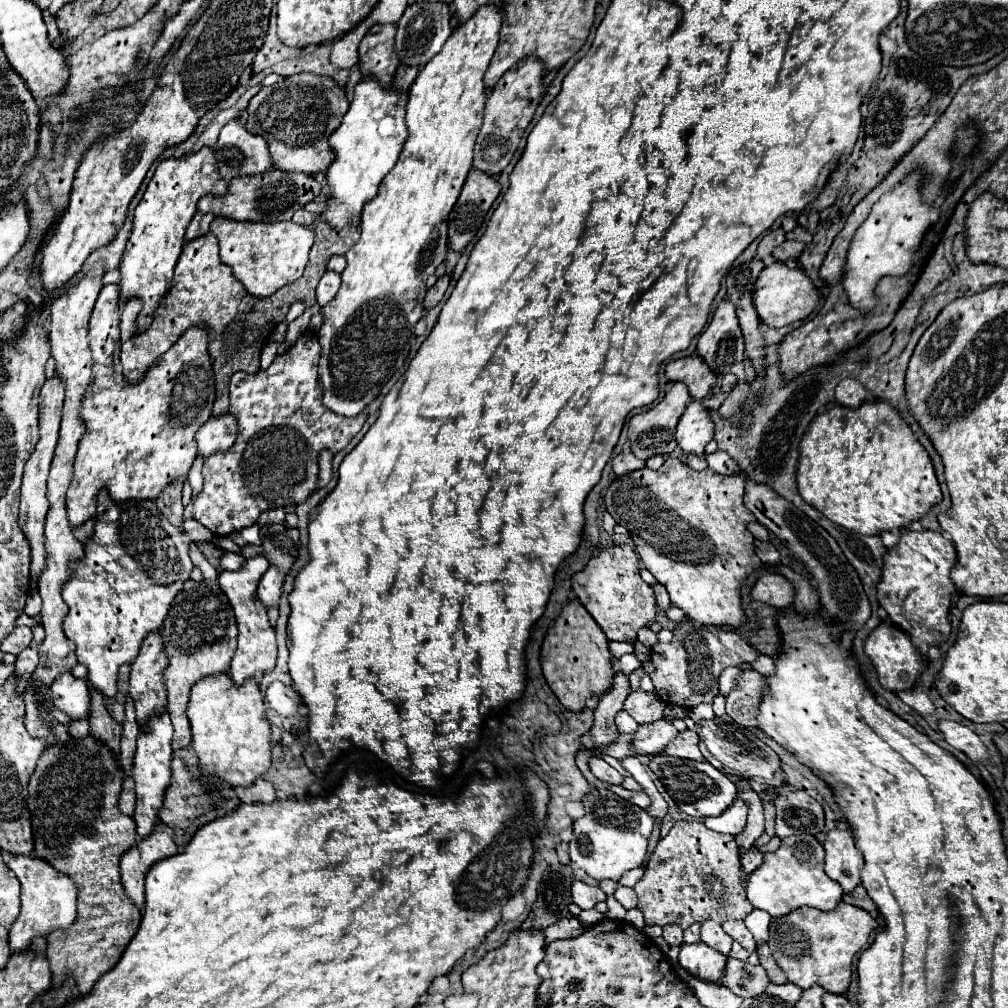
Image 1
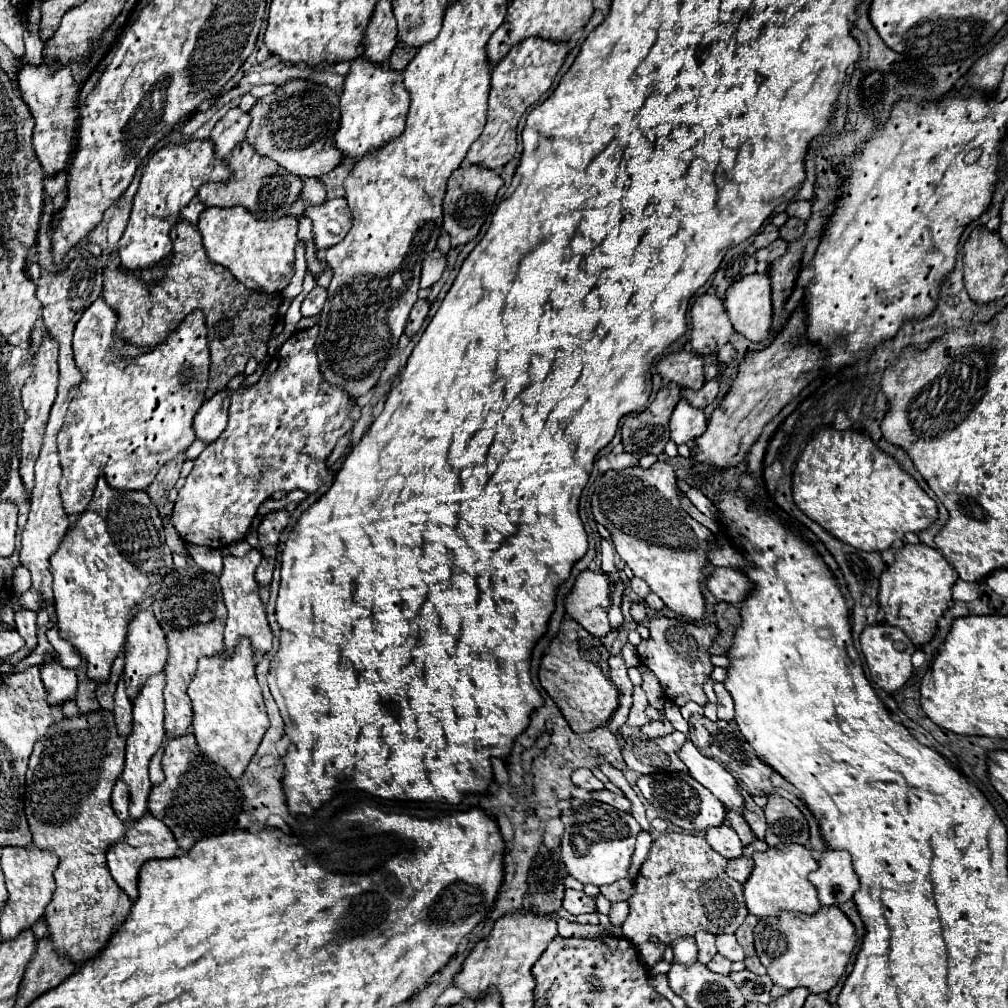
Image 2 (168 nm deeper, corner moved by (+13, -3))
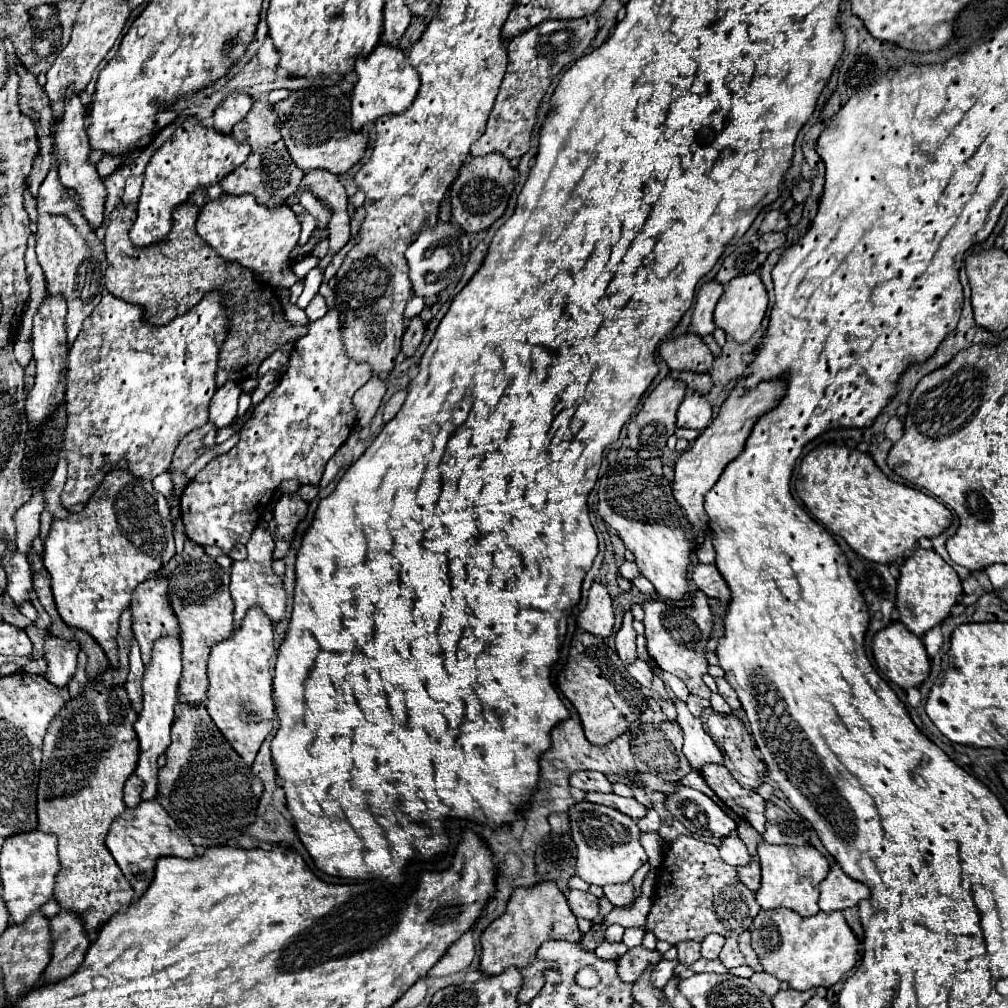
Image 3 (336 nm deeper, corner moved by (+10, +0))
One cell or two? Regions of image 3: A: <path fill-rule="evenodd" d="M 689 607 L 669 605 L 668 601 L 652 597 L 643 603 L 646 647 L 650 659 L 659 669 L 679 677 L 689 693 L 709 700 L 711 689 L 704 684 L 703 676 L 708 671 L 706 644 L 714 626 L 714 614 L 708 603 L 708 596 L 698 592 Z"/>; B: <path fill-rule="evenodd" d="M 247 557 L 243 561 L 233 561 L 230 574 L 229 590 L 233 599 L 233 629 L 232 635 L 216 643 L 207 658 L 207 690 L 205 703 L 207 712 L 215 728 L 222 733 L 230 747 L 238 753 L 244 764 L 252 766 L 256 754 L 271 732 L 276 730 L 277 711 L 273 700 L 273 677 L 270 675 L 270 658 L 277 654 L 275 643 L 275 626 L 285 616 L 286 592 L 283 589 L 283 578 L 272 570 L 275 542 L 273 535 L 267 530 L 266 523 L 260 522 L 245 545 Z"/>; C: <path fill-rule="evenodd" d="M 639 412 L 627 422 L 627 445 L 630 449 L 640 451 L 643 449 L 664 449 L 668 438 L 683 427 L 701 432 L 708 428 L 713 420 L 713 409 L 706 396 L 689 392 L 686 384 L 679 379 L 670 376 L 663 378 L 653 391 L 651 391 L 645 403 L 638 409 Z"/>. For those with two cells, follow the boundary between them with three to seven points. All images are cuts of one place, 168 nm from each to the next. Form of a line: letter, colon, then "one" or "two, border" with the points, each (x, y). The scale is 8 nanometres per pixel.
A: one
B: two, border (273, 622), (258, 607), (252, 607), (241, 620), (237, 630)
C: two, border (688, 391), (676, 409), (675, 425), (677, 427)

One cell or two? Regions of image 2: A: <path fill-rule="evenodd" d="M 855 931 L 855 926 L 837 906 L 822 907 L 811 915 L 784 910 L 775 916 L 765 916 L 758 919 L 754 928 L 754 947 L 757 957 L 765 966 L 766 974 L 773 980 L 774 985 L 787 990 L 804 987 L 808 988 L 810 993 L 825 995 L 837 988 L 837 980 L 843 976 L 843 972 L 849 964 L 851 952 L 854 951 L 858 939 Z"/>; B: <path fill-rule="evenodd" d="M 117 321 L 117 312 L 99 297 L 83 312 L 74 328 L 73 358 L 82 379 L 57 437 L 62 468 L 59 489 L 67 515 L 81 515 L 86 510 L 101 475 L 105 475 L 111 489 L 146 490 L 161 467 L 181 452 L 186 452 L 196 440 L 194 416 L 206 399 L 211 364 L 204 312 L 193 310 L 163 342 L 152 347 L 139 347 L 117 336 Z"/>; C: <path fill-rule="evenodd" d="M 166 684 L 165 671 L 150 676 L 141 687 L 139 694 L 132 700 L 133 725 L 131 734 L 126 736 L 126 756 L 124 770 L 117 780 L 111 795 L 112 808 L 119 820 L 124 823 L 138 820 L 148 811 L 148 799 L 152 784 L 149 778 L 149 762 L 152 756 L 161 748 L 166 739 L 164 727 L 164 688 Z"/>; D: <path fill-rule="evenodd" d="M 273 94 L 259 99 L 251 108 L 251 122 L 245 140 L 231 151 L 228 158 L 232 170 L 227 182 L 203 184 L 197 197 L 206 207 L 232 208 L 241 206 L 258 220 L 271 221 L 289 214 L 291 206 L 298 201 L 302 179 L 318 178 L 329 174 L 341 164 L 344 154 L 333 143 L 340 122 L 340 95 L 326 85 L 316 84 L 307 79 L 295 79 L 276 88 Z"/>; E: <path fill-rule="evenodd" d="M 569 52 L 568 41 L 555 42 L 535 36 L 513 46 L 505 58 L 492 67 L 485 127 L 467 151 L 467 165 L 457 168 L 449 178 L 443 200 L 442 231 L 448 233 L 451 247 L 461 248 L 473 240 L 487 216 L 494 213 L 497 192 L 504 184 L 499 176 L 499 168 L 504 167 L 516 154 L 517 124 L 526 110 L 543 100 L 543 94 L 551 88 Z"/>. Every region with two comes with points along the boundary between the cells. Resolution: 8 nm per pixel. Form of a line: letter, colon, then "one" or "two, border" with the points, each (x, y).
A: one
B: one
C: two, border (120, 779), (129, 790), (127, 806), (130, 820)
D: two, border (245, 140), (261, 155), (274, 159), (301, 179)
E: two, border (467, 165), (478, 164), (498, 172)

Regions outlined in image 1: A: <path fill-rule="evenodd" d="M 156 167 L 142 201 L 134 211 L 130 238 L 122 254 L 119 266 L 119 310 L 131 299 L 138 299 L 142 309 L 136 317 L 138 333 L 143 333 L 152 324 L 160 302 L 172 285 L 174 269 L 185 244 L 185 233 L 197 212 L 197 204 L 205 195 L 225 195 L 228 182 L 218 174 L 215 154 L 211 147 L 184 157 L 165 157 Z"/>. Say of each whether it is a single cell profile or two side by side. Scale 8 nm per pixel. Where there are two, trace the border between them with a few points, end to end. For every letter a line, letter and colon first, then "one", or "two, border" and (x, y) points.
A: one

